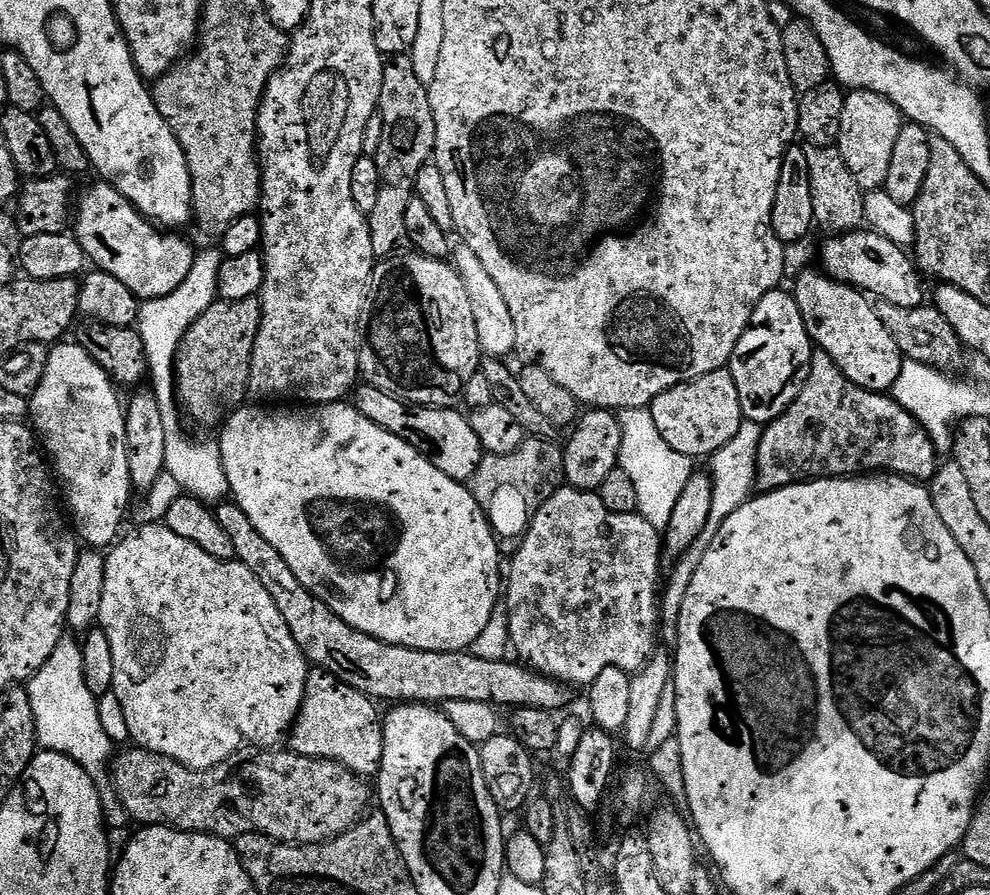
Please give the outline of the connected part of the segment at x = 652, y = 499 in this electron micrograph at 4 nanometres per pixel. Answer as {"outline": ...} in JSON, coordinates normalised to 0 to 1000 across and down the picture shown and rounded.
{"outline":[[[632,456],[625,461],[624,470],[628,483],[626,494],[625,522],[636,530],[636,539],[640,539],[640,547],[644,552],[642,566],[647,577],[653,579],[664,592],[674,591],[677,574],[681,574],[681,565],[685,565],[685,556],[689,556],[689,547],[701,531],[700,511],[681,503],[665,485],[665,476],[661,476],[661,467],[655,456]]]}

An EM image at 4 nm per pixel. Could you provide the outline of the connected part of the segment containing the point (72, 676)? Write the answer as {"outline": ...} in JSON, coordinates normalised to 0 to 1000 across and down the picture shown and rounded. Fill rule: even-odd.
{"outline":[[[72,713],[62,715],[53,734],[27,761],[26,768],[30,789],[34,793],[37,832],[51,840],[67,842],[84,856],[87,865],[91,865],[101,885],[101,898],[105,903],[105,915],[110,926],[130,920],[129,906],[123,901],[111,861],[115,849],[115,830],[108,822],[100,802],[99,780],[87,766],[82,721],[76,720]]]}

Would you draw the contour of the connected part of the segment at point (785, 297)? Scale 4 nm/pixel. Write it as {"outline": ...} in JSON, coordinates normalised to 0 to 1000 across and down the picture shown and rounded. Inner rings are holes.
{"outline":[[[781,324],[766,336],[764,345],[760,349],[760,361],[749,373],[749,378],[745,378],[739,392],[739,401],[733,408],[745,431],[753,470],[761,469],[762,473],[768,474],[767,476],[776,476],[787,469],[788,464],[804,448],[804,442],[810,436],[812,425],[816,420],[816,411],[820,408],[820,377],[816,374],[814,360],[810,355],[808,343],[804,340],[803,330],[799,325],[792,325]]]}

